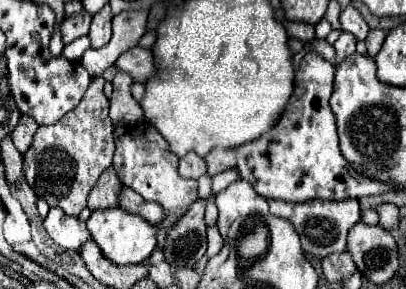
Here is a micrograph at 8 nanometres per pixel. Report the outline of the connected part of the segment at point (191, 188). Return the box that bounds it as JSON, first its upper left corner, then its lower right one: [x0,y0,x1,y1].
[113,125,199,219]

